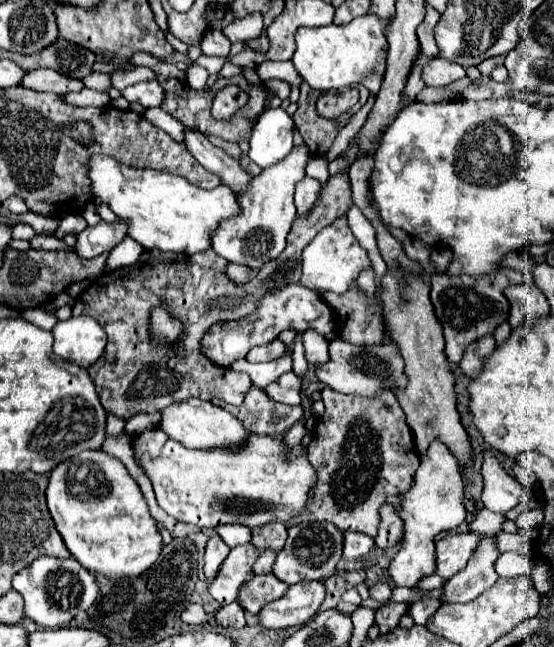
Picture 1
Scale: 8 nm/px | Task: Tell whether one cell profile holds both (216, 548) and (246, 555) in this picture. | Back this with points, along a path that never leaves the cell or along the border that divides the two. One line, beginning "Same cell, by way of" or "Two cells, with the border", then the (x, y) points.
Two cells, with the border (209, 585), (217, 577), (231, 548)

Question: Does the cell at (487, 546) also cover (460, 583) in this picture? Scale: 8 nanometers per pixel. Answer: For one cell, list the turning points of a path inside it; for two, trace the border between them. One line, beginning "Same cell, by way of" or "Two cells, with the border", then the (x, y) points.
Same cell, by way of (479, 566)

